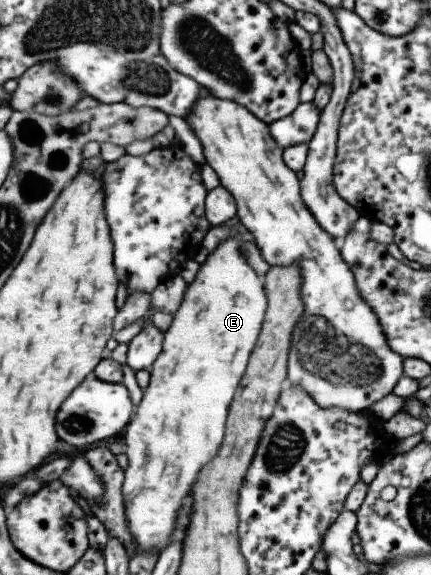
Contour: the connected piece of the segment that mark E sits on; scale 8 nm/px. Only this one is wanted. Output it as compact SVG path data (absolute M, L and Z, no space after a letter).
M237 238L223 240L217 250L208 254L194 281L185 289L182 303L164 334L163 353L151 369L151 384L143 390L144 397L123 436L128 458L123 488L125 516L140 552L152 549L160 553L169 546L181 506L193 502L189 494L201 476L199 472L217 456L225 440L229 406L260 341L268 310L266 276L259 276L251 268L241 252L241 243Z

